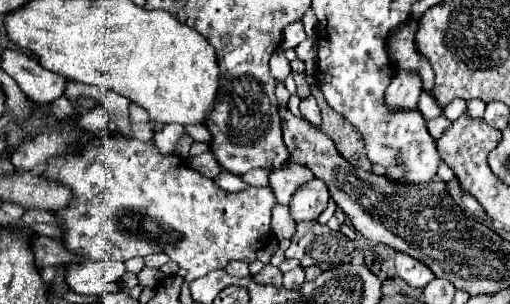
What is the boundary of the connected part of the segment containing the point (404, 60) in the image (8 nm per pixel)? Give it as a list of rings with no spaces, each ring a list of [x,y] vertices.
[[[409,20],[396,27],[396,31],[391,40],[387,42],[388,52],[394,60],[394,64],[398,68],[404,70],[414,70],[422,76],[422,84],[426,92],[432,92],[432,82],[434,82],[434,70],[428,64],[428,60],[424,60],[418,52],[416,46],[412,42],[414,34],[416,34],[416,20]]]

